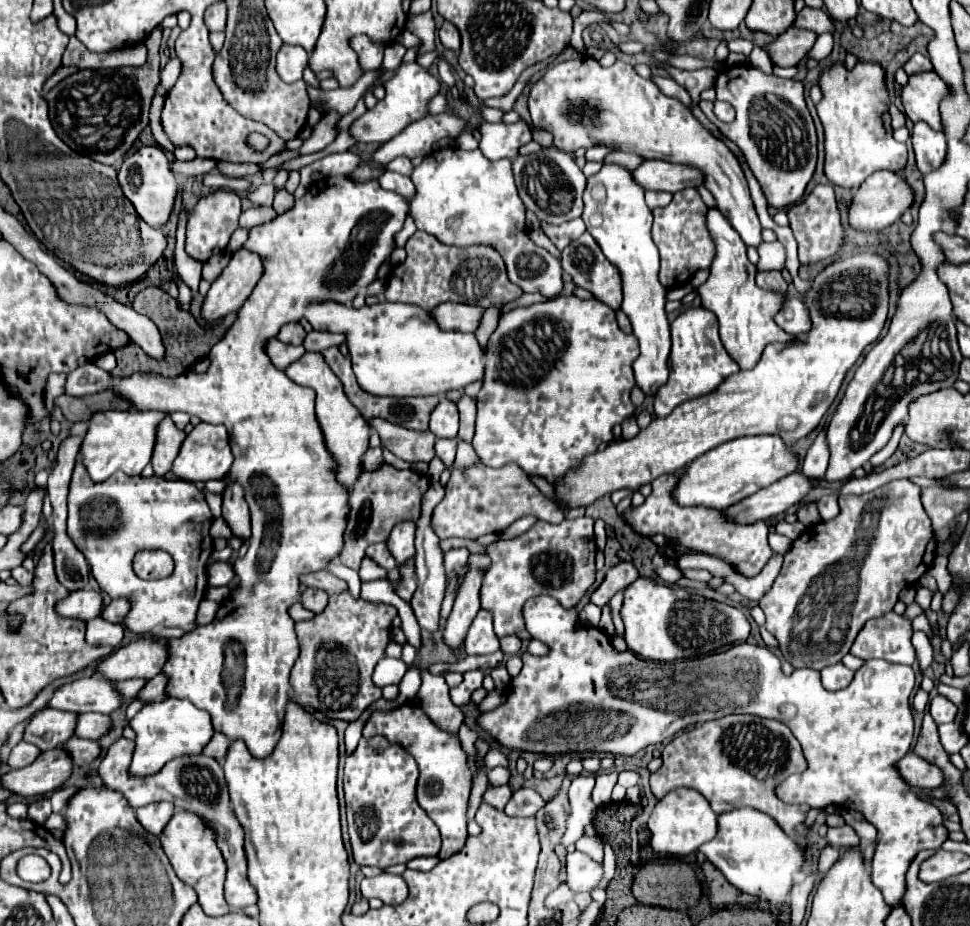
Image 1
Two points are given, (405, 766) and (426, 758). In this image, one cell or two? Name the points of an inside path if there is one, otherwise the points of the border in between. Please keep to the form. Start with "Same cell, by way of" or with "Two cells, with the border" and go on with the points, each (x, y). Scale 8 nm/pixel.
Two cells, with the border (363, 738), (385, 737), (391, 744), (401, 745), (416, 760), (419, 767), (419, 779), (416, 787), (417, 800), (428, 816)

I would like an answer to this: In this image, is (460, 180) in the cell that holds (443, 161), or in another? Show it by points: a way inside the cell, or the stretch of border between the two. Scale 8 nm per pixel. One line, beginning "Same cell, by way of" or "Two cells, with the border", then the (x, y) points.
Same cell, by way of (450, 175)

